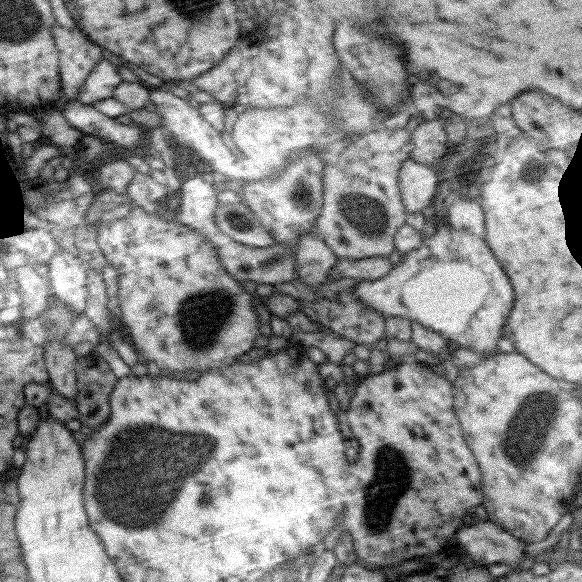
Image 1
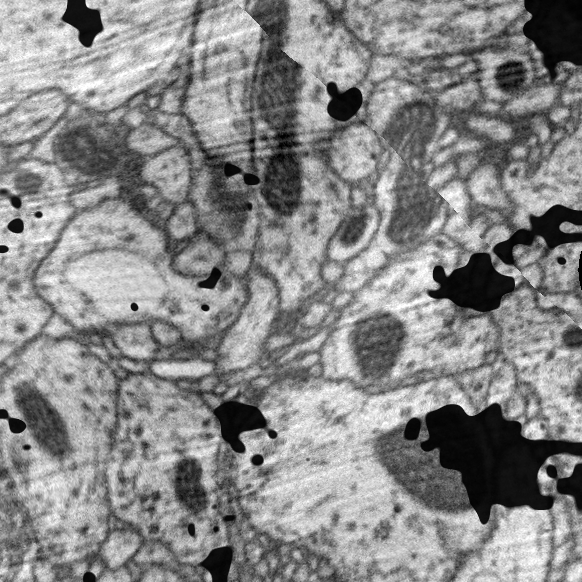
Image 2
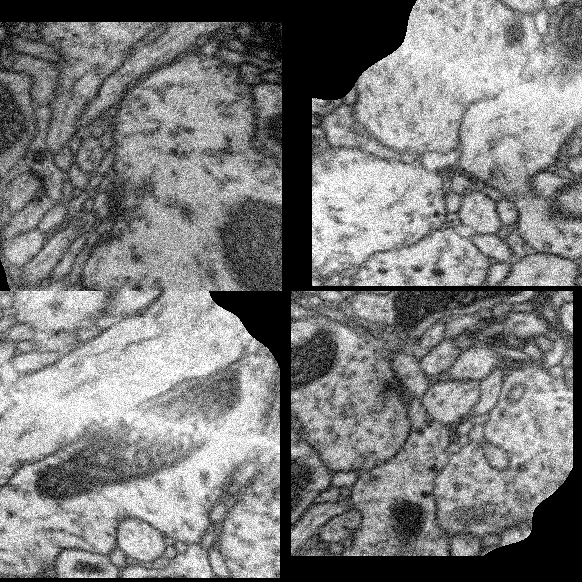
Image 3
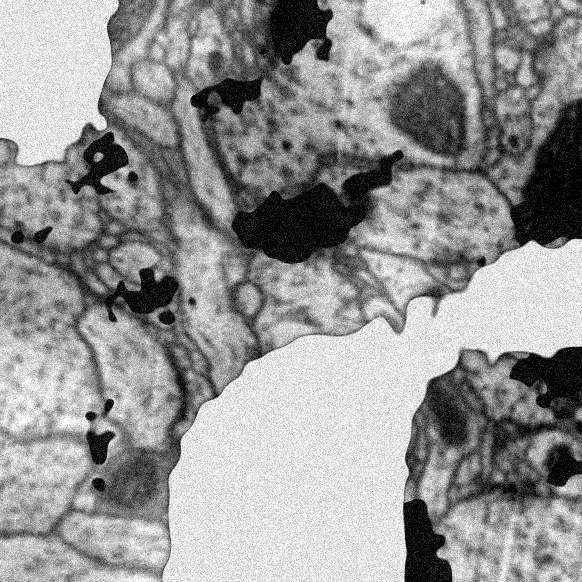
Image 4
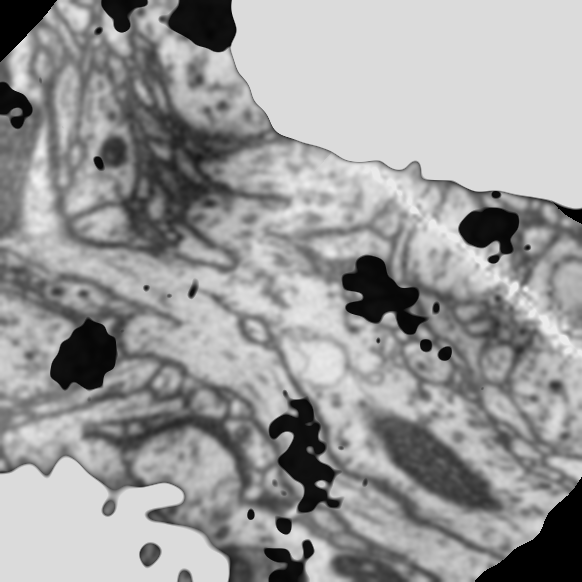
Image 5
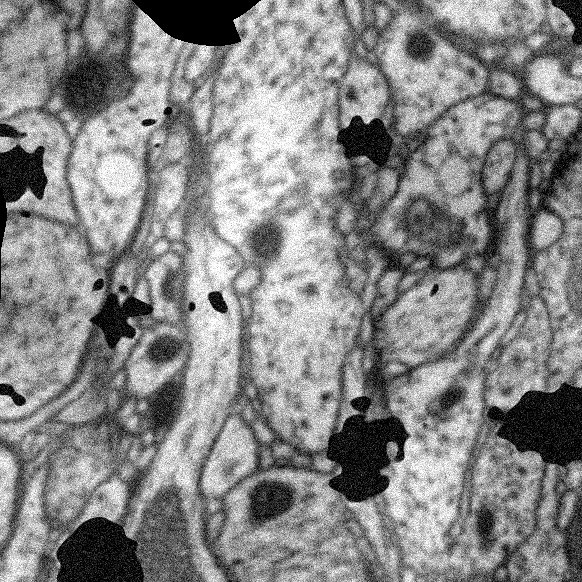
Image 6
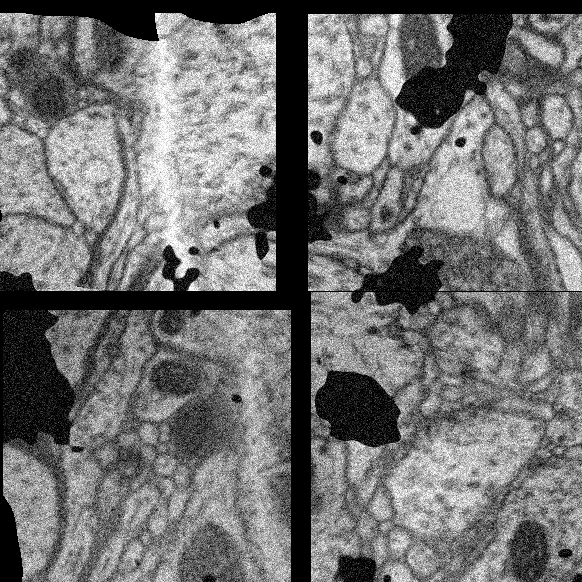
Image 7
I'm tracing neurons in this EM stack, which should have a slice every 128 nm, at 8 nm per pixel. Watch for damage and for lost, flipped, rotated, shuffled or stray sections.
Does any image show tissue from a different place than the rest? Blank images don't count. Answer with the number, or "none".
none

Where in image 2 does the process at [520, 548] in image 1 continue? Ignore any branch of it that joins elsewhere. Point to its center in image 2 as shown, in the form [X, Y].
[118, 549]

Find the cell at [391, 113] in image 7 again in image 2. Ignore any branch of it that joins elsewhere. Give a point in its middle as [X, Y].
[355, 153]

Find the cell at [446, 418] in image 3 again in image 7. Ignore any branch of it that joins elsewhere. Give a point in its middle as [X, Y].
[501, 163]

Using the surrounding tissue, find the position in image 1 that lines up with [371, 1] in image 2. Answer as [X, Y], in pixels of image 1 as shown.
[203, 19]

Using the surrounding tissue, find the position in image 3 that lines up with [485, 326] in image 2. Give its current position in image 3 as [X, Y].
[384, 431]

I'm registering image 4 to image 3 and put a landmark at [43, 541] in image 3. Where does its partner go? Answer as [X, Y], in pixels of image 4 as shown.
[328, 315]

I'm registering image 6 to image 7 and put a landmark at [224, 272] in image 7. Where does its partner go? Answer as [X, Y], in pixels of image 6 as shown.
[271, 303]

